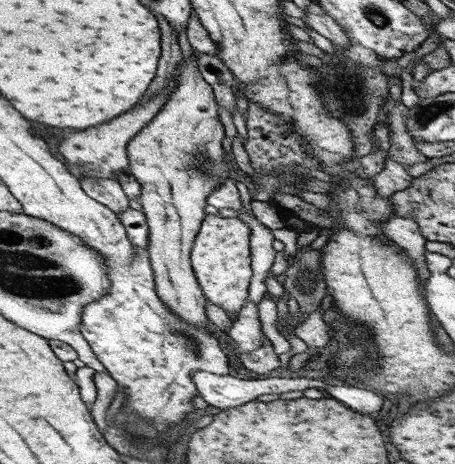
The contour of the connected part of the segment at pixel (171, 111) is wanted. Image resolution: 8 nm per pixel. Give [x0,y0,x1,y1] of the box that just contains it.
[126,53,231,333]

